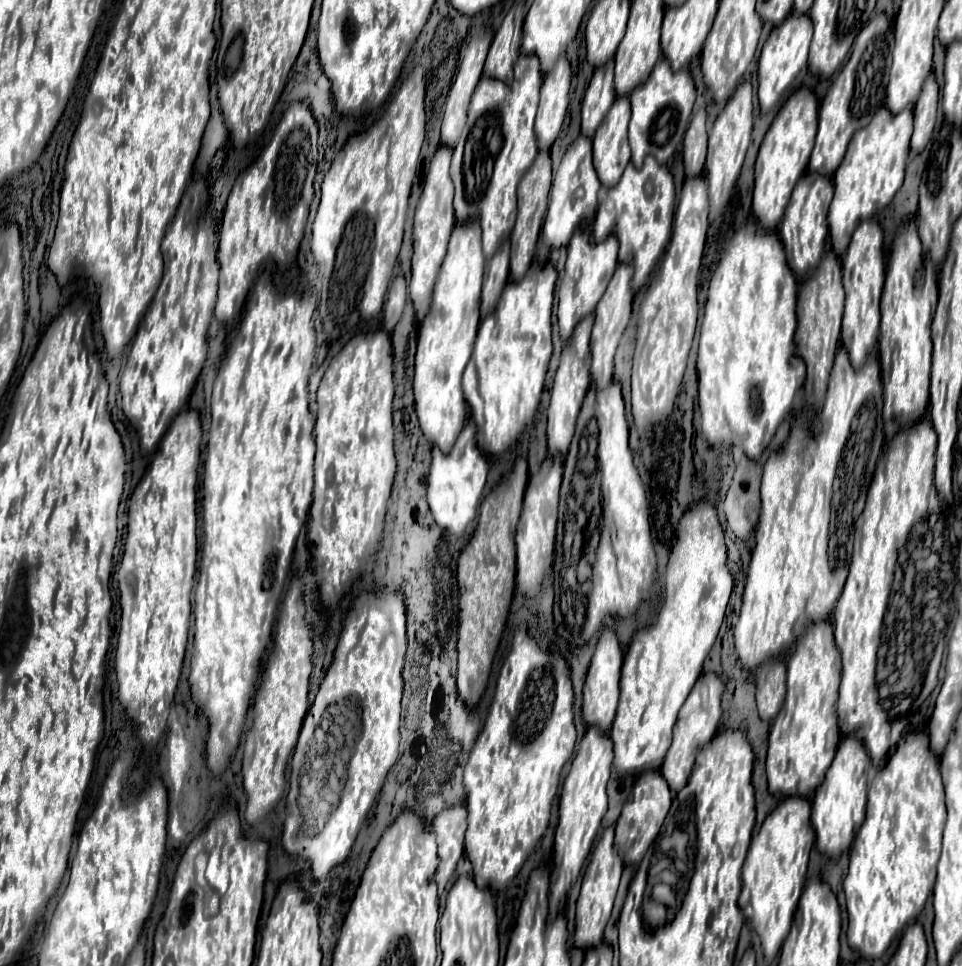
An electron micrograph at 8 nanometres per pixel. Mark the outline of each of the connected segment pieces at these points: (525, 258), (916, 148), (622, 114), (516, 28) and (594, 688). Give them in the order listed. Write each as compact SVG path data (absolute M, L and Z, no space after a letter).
M538 151L534 165L528 169L528 173L522 177L522 181L518 185L518 219L516 219L516 227L512 231L512 237L510 237L510 251L512 251L510 253L510 279L512 281L522 279L524 271L528 271L528 267L532 265L536 241L538 241L538 235L542 229L546 207L548 207L550 185L552 185L550 155L548 155L548 151Z
M930 73L930 77L922 87L920 99L914 107L914 133L910 143L910 151L914 155L922 153L924 147L930 143L932 131L936 125L936 113L938 113L938 83Z
M618 97L594 135L594 167L604 187L614 187L630 163L628 121L630 101Z
M518 1L510 13L506 15L502 27L498 29L486 65L484 65L484 77L500 79L504 83L512 81L514 75L514 63L520 55L520 39L522 39L522 23L524 23L524 3Z
M606 629L598 641L598 647L596 647L596 653L592 657L592 663L590 663L590 671L588 671L588 677L586 677L586 683L584 683L584 705L582 705L582 715L584 715L584 721L588 725L594 725L594 727L600 727L600 731L608 733L610 727L612 727L612 721L614 721L614 715L616 715L616 707L618 707L618 695L620 695L620 669L622 669L622 649L618 645L618 639L616 639L616 633L612 629Z

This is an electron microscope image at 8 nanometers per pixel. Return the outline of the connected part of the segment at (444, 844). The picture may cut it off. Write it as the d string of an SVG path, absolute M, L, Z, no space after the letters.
M462 803L442 811L434 819L436 843L438 843L438 859L440 865L432 877L442 893L446 883L456 871L456 863L464 857L464 833L466 833L466 807Z

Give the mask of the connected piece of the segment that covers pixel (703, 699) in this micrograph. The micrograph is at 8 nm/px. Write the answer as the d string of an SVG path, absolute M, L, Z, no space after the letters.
M704 673L696 681L696 685L694 685L692 693L688 695L684 707L680 709L680 715L678 715L678 721L676 721L676 727L674 727L674 741L668 749L668 755L666 755L664 765L662 765L662 775L664 775L666 783L670 785L670 789L674 793L678 793L680 789L686 787L692 765L694 765L694 759L696 759L696 753L706 743L710 743L712 737L716 735L718 721L722 717L720 699L722 699L722 681L720 681L720 677L716 673Z

